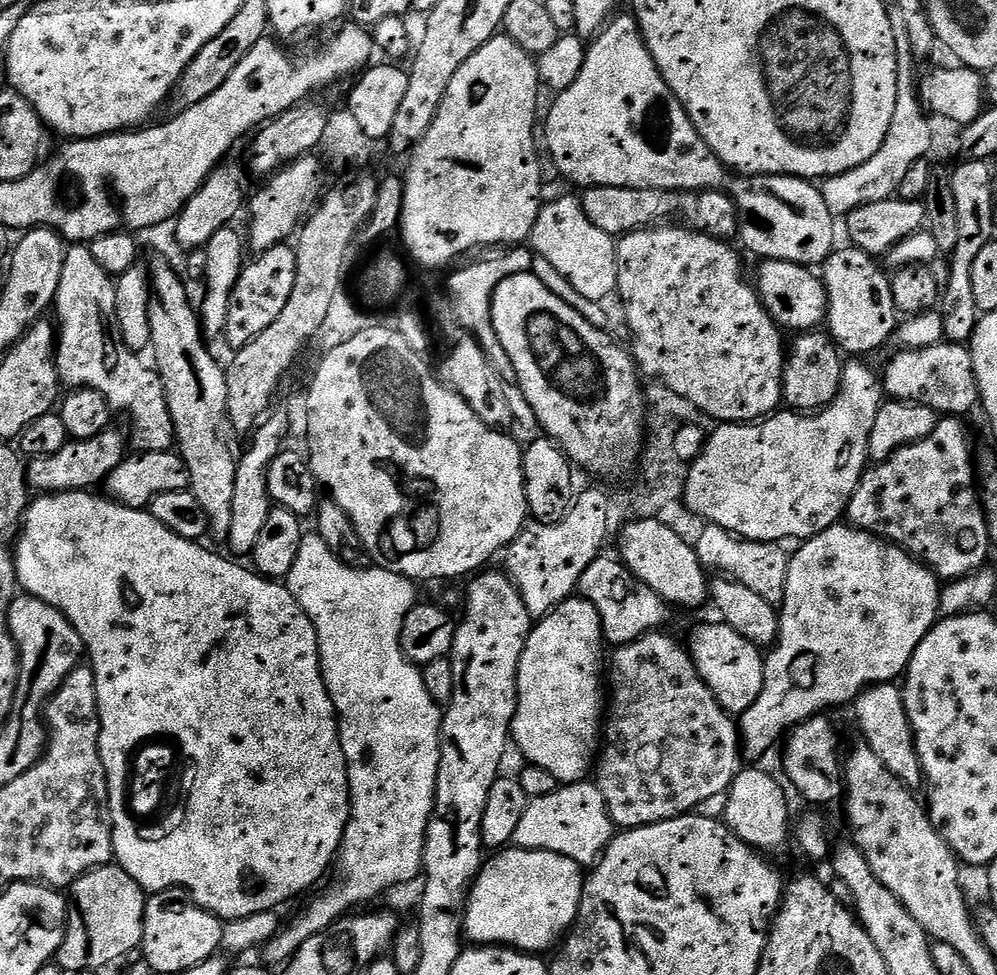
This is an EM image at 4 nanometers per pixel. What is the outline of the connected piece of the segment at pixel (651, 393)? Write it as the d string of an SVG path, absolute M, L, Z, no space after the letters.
M654 382L651 383L650 386L651 387L649 389L647 387L644 392L648 433L645 439L645 445L640 452L640 459L642 458L642 476L648 481L636 484L630 490L624 492L618 492L616 494L614 492L609 497L607 506L607 528L609 533L616 534L619 533L626 524L635 519L663 519L675 533L679 534L679 536L685 538L690 536L691 541L696 543L702 536L706 522L701 519L700 516L694 515L684 502L685 486L686 482L689 480L689 470L691 465L678 457L678 454L674 449L674 444L675 434L677 433L679 426L685 423L697 423L701 419L702 414L689 399L683 398L680 394L674 394L672 390L663 384Z

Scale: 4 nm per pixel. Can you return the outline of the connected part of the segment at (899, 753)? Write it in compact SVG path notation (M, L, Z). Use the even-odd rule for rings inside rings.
M895 683L873 684L870 688L865 688L854 701L856 708L856 724L860 727L860 732L864 735L863 743L874 754L878 754L882 766L894 774L904 783L905 788L916 790L916 787L925 783L922 762L918 758L916 740L912 736L910 718L906 714L903 691Z

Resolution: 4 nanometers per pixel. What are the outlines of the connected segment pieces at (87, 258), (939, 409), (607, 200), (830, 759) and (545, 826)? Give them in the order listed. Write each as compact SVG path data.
M69 247L54 305L58 321L56 369L61 385L68 390L98 390L117 413L128 412L133 428L130 444L136 452L167 452L176 443L176 431L160 375L155 367L147 368L141 357L122 342L114 310L115 297L116 280L94 262L91 247Z
M941 342L934 346L909 348L897 353L897 356L882 368L884 391L891 399L921 404L948 418L967 417L967 412L980 404L972 353L965 345Z
M593 184L585 187L583 192L584 196L579 197L579 202L586 218L598 229L615 238L637 232L640 228L659 226L673 218L683 222L694 232L705 232L707 236L717 236L719 240L727 241L731 241L737 235L740 226L740 214L736 211L736 203L724 190L698 193L667 192L657 188L623 188Z
M821 714L802 722L787 733L782 744L784 772L789 780L787 783L789 785L792 783L812 804L832 804L839 796L841 799L846 792L845 785L840 781L842 776L840 740L836 737L835 726L827 720L828 718L827 715Z
M577 782L557 788L554 794L529 799L525 808L525 816L518 823L514 844L518 848L533 848L562 854L582 866L592 866L603 856L604 849L612 843L613 839L614 825L606 810L606 802L602 798L602 794L596 789L595 783Z

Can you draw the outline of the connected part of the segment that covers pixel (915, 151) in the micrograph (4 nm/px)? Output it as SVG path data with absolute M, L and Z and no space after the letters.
M898 14L892 16L892 33L898 62L898 98L894 106L894 118L874 158L866 158L862 166L854 166L854 170L846 170L840 176L829 176L819 185L822 198L826 198L826 206L830 206L830 214L834 218L846 218L854 210L870 202L893 199L899 193L902 178L906 178L910 166L914 166L914 162L925 159L929 155L927 152L932 148L931 122L933 121L922 107L918 95L918 75L916 76L918 60L910 50L910 38L906 35L906 26Z

